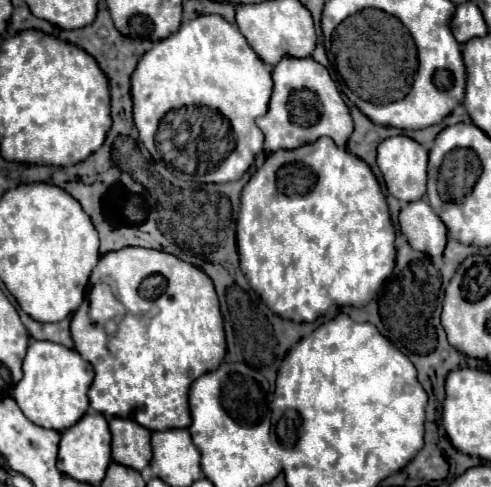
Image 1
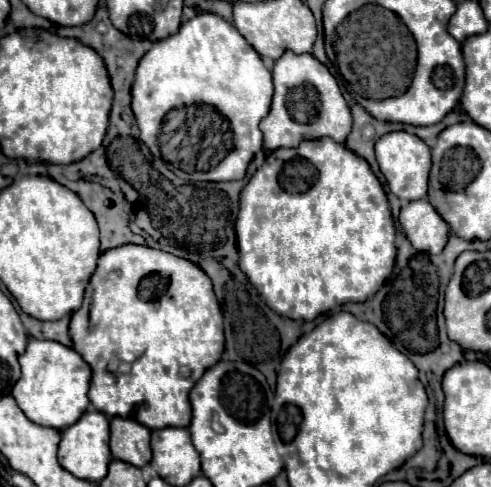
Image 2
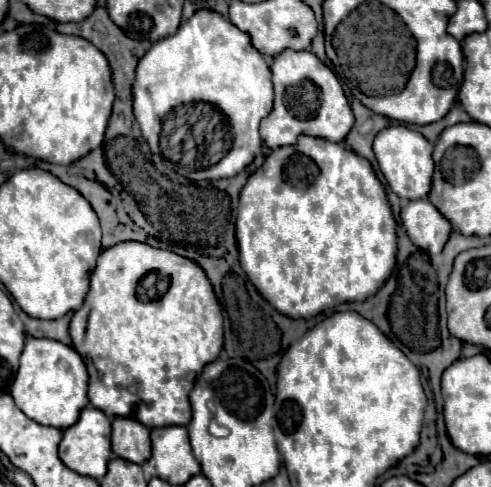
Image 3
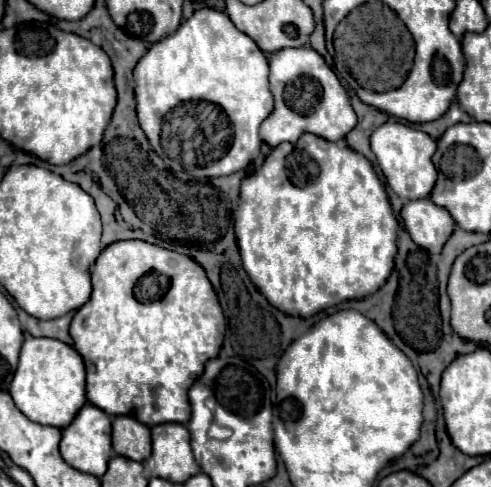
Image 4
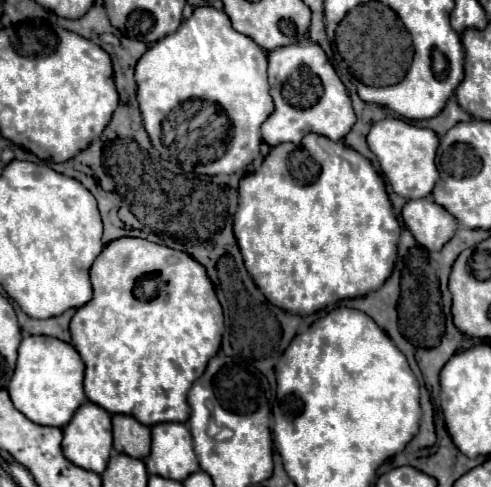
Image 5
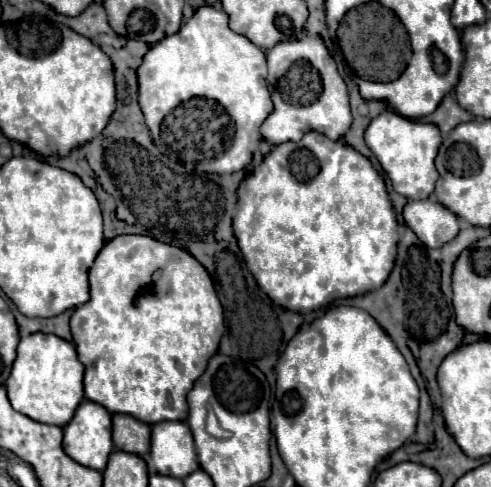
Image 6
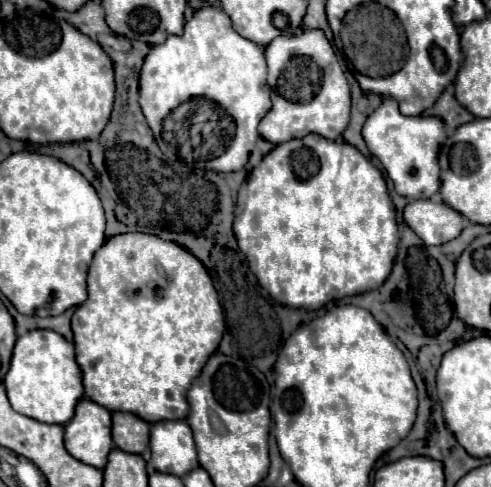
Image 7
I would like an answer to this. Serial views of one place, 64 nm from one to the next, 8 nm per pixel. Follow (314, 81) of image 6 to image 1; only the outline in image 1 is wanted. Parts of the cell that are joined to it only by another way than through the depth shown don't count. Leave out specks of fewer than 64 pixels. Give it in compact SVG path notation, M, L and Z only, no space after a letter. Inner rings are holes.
M286 56L280 60L280 64L274 66L272 78L274 92L268 104L268 112L256 120L258 128L264 132L264 150L268 154L280 148L294 150L298 146L316 142L322 136L330 136L338 146L346 146L346 140L352 134L352 118L324 66L312 58Z

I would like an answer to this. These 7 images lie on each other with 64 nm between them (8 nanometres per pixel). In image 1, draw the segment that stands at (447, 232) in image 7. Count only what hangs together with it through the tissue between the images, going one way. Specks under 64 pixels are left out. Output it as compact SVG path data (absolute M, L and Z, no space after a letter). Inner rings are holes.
M422 198L408 202L398 216L402 234L408 238L412 248L428 256L440 256L446 248L446 226L432 212L430 204Z

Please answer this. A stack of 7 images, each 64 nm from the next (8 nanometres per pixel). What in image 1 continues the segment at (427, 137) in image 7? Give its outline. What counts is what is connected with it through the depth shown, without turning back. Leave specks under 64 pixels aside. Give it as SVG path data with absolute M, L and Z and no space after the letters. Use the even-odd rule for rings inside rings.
M392 136L378 146L378 168L384 176L388 192L400 202L420 200L426 194L426 164L428 164L428 150L422 148L418 142L414 142L412 138Z

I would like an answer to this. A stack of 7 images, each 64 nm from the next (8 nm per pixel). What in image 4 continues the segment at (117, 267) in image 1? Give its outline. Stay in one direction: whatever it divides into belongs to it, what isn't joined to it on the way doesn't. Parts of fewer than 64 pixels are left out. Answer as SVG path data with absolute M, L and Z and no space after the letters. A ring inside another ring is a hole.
M122 240L122 242L114 242L114 244L106 246L92 268L90 300L74 314L72 324L70 324L70 336L74 340L74 348L86 364L86 374L88 374L86 376L86 396L88 396L90 404L108 412L110 416L120 416L120 414L132 416L146 426L156 426L156 424L166 424L166 422L188 424L188 420L190 420L188 390L194 384L194 380L204 372L204 364L218 356L220 346L222 346L222 338L224 338L224 326L226 326L224 314L222 314L220 302L216 298L216 292L214 292L212 284L208 282L204 268L200 264L196 264L192 258L178 254L178 252L172 252L172 250L164 250L160 246L154 246L154 244L148 244L142 240Z

